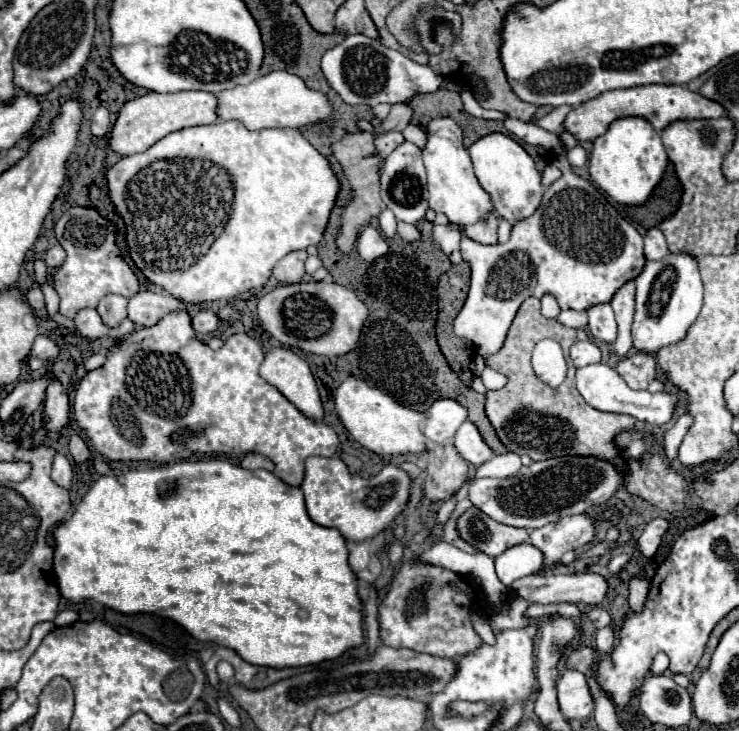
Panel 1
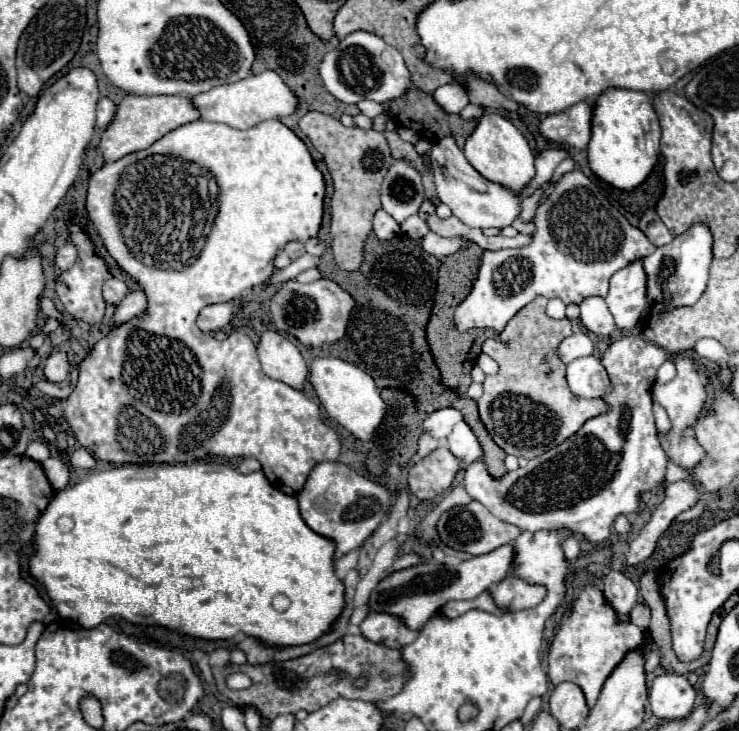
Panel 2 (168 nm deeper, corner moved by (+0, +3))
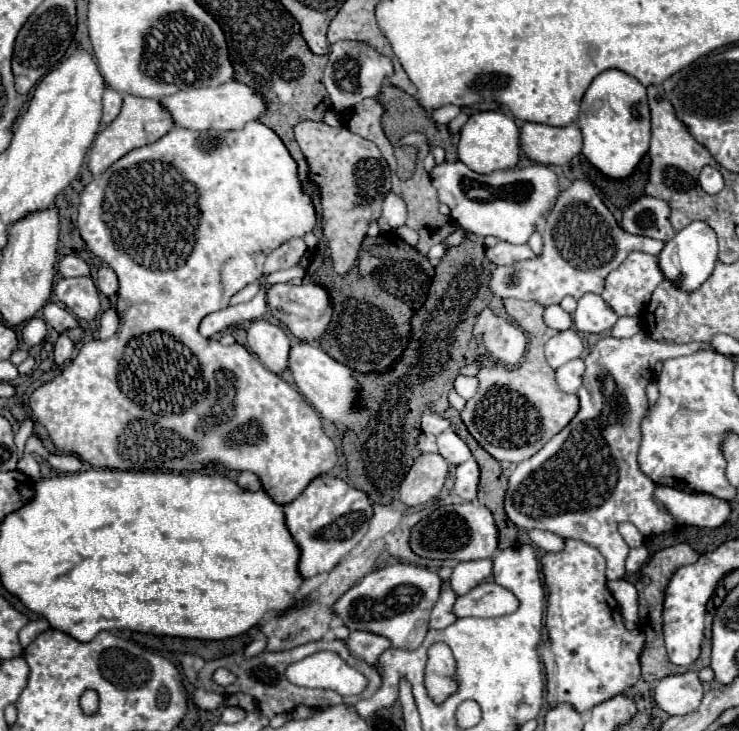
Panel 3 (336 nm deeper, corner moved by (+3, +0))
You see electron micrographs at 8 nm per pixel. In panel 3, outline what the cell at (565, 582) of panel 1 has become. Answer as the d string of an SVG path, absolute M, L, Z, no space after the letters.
M485 581L469 593L459 595L453 605L457 617L501 617L513 613L513 609L517 609L517 597L495 581Z

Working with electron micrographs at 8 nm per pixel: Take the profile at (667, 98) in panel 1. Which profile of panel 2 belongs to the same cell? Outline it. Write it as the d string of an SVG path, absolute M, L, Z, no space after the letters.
M578 102L564 112L550 114L540 122L540 132L560 146L572 148L586 148L590 142L590 128L592 128L592 102Z

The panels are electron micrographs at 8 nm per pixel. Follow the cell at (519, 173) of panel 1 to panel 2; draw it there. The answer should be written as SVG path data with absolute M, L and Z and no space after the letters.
M486 112L480 118L480 124L476 126L476 130L466 140L464 154L466 154L468 162L472 162L472 166L484 178L508 188L514 194L520 194L522 188L528 186L536 174L534 172L534 154L532 154L526 138L508 118L504 118L496 112Z

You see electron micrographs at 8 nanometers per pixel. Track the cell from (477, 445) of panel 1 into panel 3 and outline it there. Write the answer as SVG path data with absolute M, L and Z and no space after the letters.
M453 431L439 433L437 435L437 447L439 447L439 453L443 455L443 459L449 465L459 465L459 463L467 461L469 457L473 457L469 453L469 447Z

